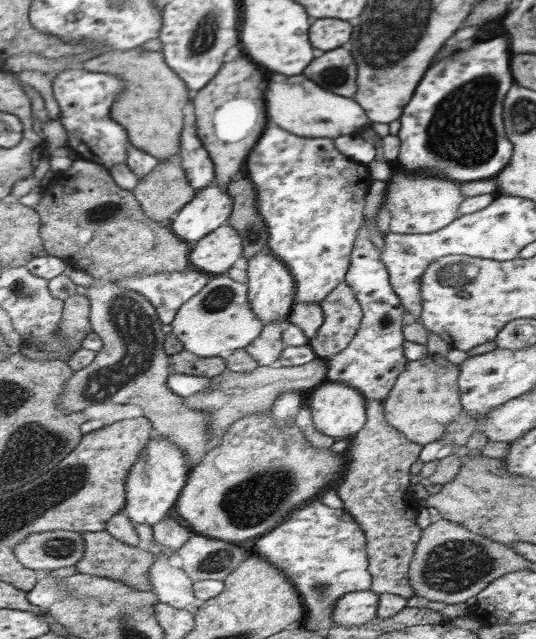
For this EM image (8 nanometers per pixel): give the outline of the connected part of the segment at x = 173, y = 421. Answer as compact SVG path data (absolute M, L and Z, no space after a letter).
M97 276L86 296L91 302L93 332L102 337L104 346L89 365L77 370L67 380L59 396L60 407L68 413L106 402L148 408L144 410L144 416L154 422L160 437L170 439L187 452L187 465L192 471L211 447L207 427L211 414L188 408L184 404L185 397L170 388L171 355L166 352L167 334L162 330L163 322L157 308L143 294L122 288L117 281L104 281Z

